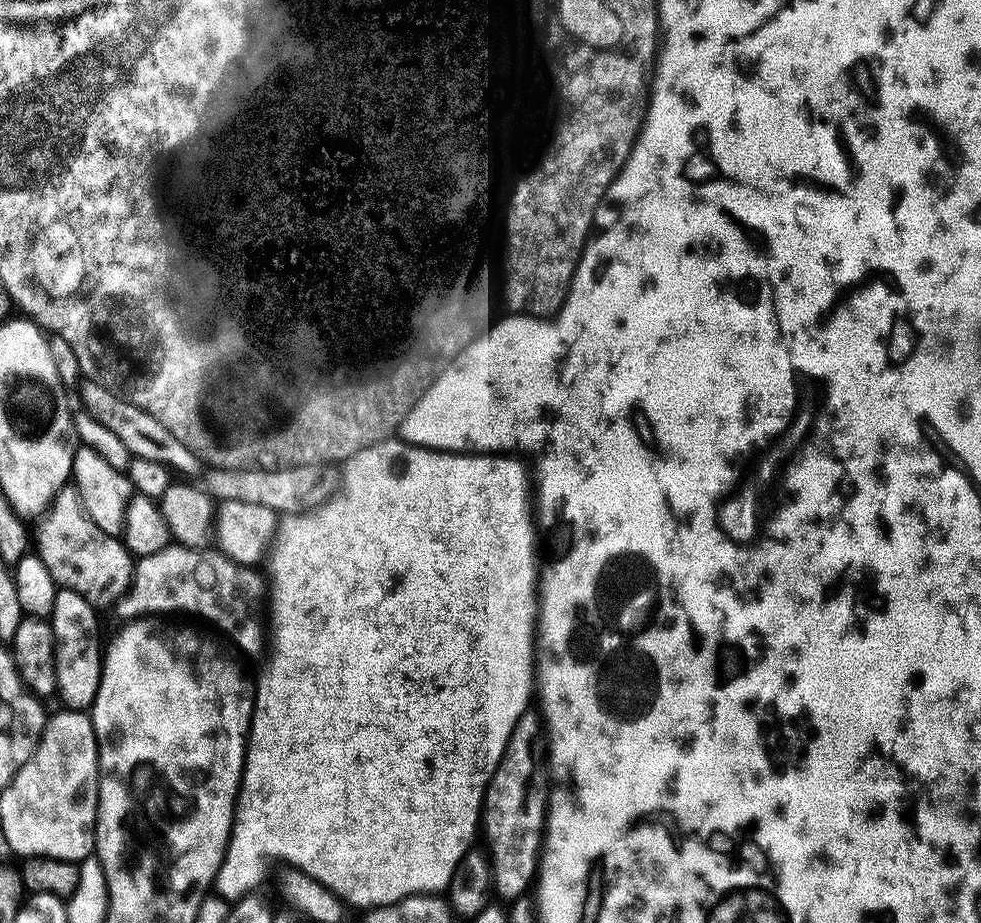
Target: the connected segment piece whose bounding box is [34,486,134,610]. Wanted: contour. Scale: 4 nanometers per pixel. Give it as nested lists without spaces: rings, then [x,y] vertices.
[[[66,486],[56,495],[39,524],[40,533],[34,536],[35,555],[61,589],[76,591],[97,610],[111,609],[126,595],[132,586],[134,557],[120,536],[106,534],[90,522],[75,487]]]

